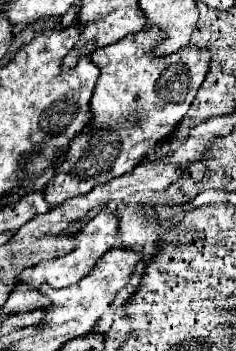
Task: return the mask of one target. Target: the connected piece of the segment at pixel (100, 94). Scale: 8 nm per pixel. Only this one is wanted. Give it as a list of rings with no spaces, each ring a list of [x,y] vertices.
[[[143,28],[91,54],[93,64],[101,68],[91,98],[93,120],[73,138],[65,162],[57,166],[55,178],[45,186],[43,194],[49,204],[59,206],[69,198],[87,194],[95,186],[131,172],[187,114],[207,76],[211,54],[207,48],[187,44],[187,48],[171,56],[151,56],[159,36],[163,36],[159,28]]]

